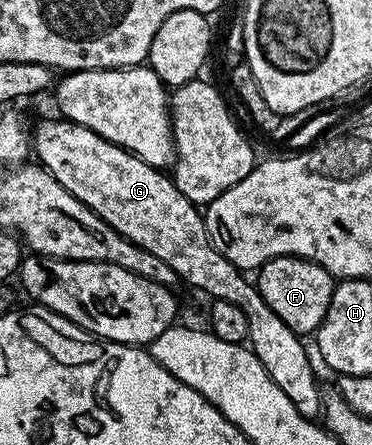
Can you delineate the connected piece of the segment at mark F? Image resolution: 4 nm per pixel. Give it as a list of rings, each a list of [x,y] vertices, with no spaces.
[[[273,258],[258,267],[256,285],[260,296],[292,328],[299,336],[313,335],[328,312],[329,300],[336,282],[332,275],[323,267],[309,262],[307,258]]]

